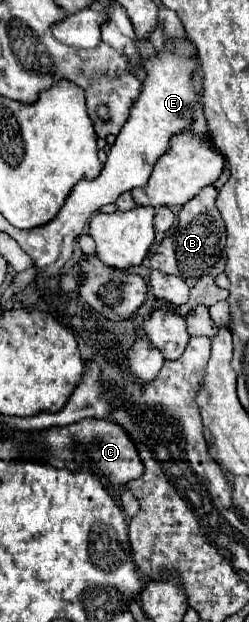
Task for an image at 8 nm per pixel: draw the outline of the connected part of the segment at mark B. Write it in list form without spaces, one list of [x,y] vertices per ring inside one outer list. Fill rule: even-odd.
[[[224,168],[222,176],[214,184],[206,186],[192,200],[188,200],[180,208],[178,222],[170,228],[168,236],[164,236],[164,240],[154,246],[154,252],[150,254],[150,266],[154,270],[182,276],[182,280],[188,284],[190,300],[178,306],[180,314],[184,316],[198,304],[212,306],[220,300],[226,300],[230,294],[228,290],[220,290],[216,286],[216,276],[224,272],[224,264],[226,264],[226,250],[224,250],[226,248],[226,226],[214,202],[216,202],[220,188],[226,184],[226,180],[228,180],[228,168]]]

